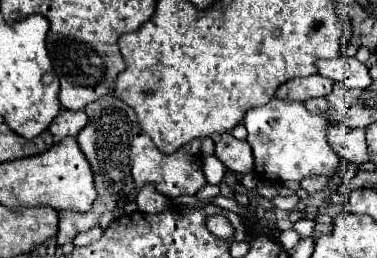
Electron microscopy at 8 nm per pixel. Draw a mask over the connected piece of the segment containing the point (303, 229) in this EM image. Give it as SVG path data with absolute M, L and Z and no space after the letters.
M300 219L300 221L294 223L294 231L300 235L300 239L306 239L306 237L310 237L312 231L314 231L314 221L310 221L310 219Z

